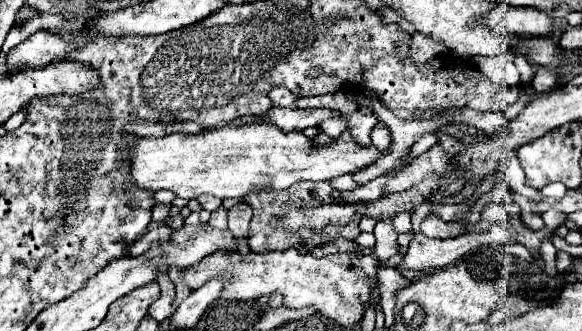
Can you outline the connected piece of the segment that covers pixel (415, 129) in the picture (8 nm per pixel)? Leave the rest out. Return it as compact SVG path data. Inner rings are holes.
M360 92L356 102L368 104L376 112L380 122L384 122L388 126L388 130L392 128L392 144L388 148L388 154L380 156L374 164L370 164L370 168L364 168L356 176L352 176L358 184L366 184L366 182L394 170L394 166L410 152L412 144L422 134L430 134L430 132L434 132L434 128L438 128L448 121L448 116L445 115L436 119L432 118L432 120L400 120L400 118L392 116L390 110L386 110L372 94L366 94L366 92Z

